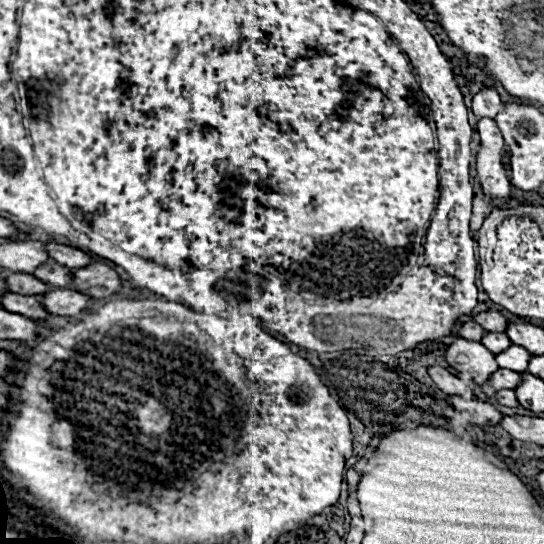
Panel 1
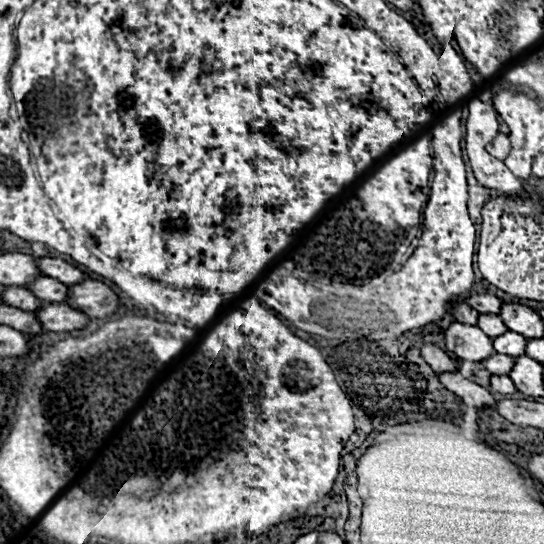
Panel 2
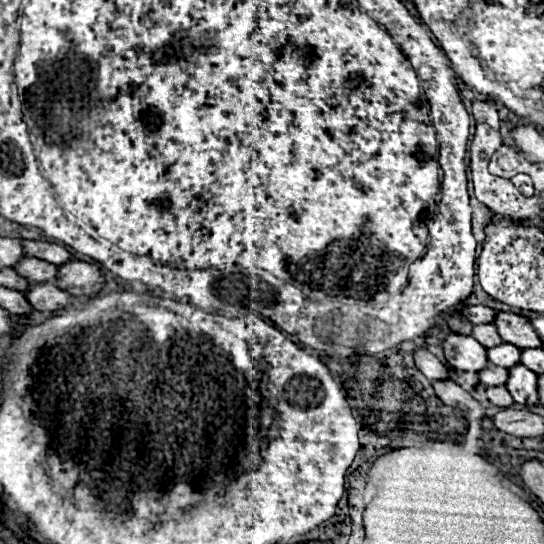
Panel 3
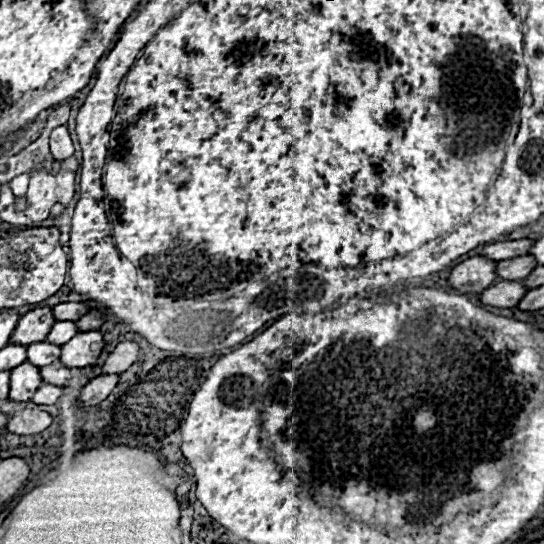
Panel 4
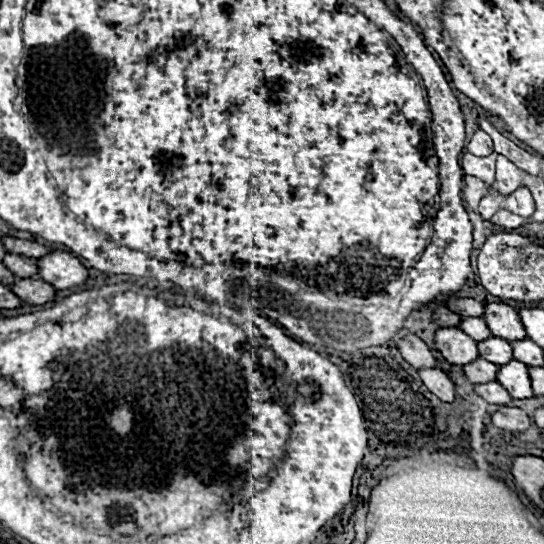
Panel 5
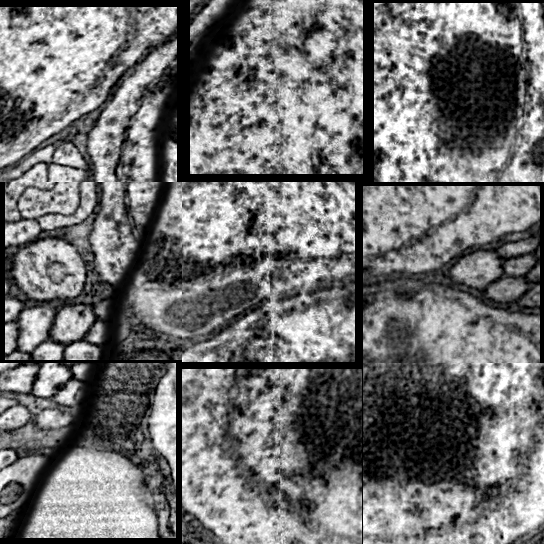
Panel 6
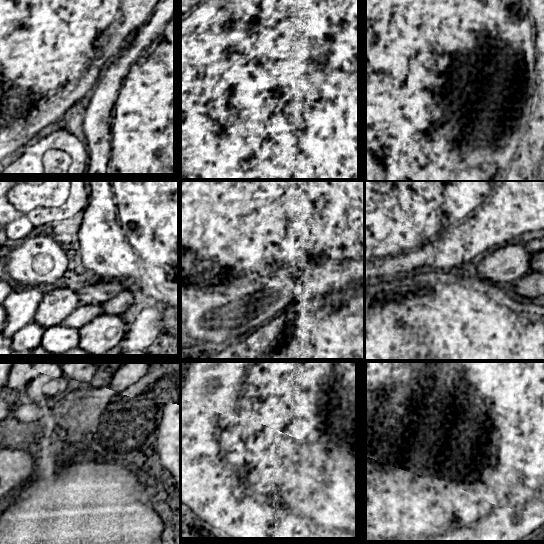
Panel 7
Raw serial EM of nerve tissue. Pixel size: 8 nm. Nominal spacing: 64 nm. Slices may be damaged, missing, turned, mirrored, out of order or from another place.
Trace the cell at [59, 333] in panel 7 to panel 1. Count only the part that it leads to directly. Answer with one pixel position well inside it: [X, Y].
[516, 359]

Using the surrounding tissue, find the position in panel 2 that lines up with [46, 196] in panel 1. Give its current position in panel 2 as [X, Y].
[46, 210]

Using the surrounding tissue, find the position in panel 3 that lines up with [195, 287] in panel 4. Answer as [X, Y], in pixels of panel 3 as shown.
[348, 287]

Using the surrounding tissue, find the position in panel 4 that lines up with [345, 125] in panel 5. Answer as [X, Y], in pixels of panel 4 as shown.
[198, 125]

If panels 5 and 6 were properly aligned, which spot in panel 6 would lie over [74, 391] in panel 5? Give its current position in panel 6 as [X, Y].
[461, 388]

